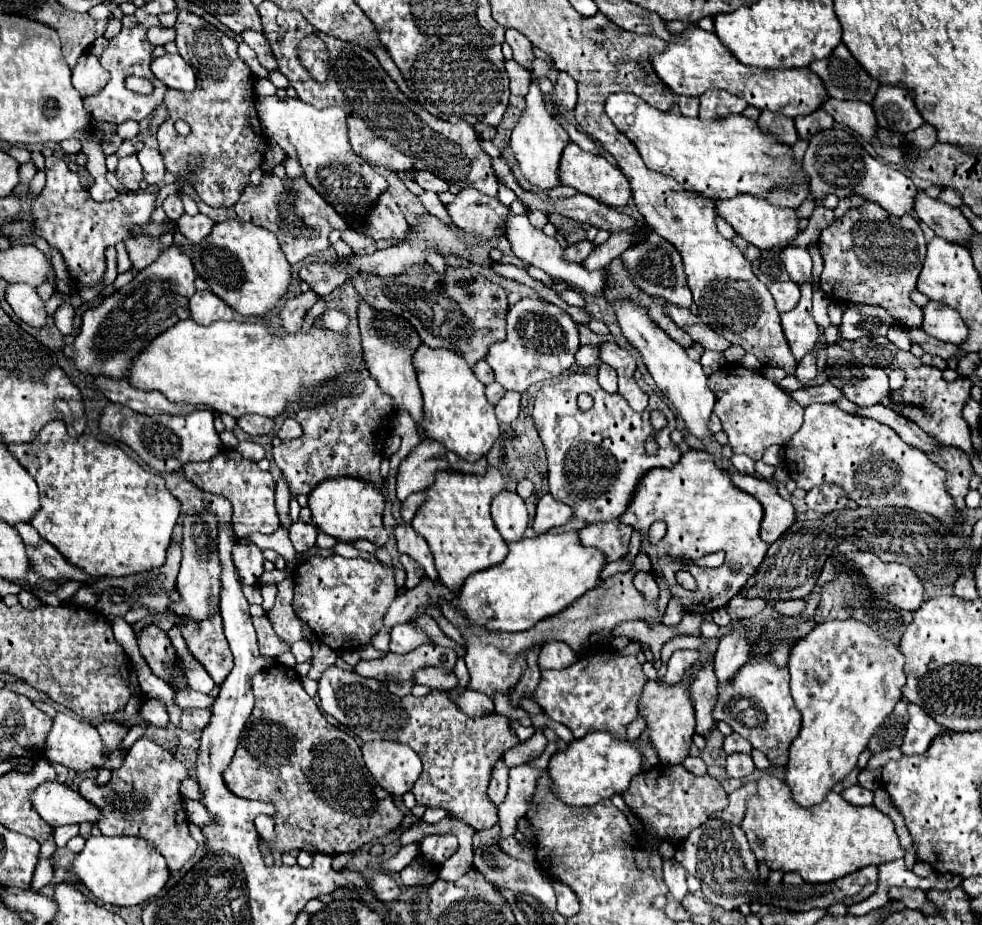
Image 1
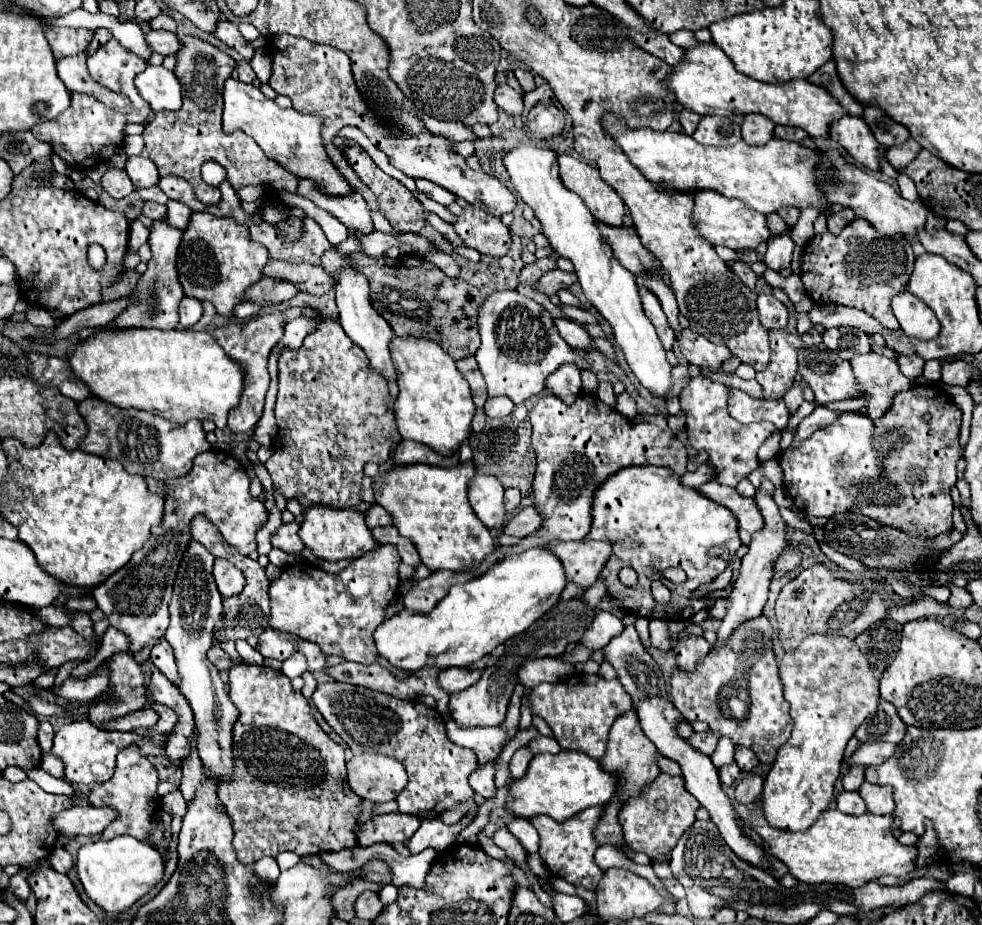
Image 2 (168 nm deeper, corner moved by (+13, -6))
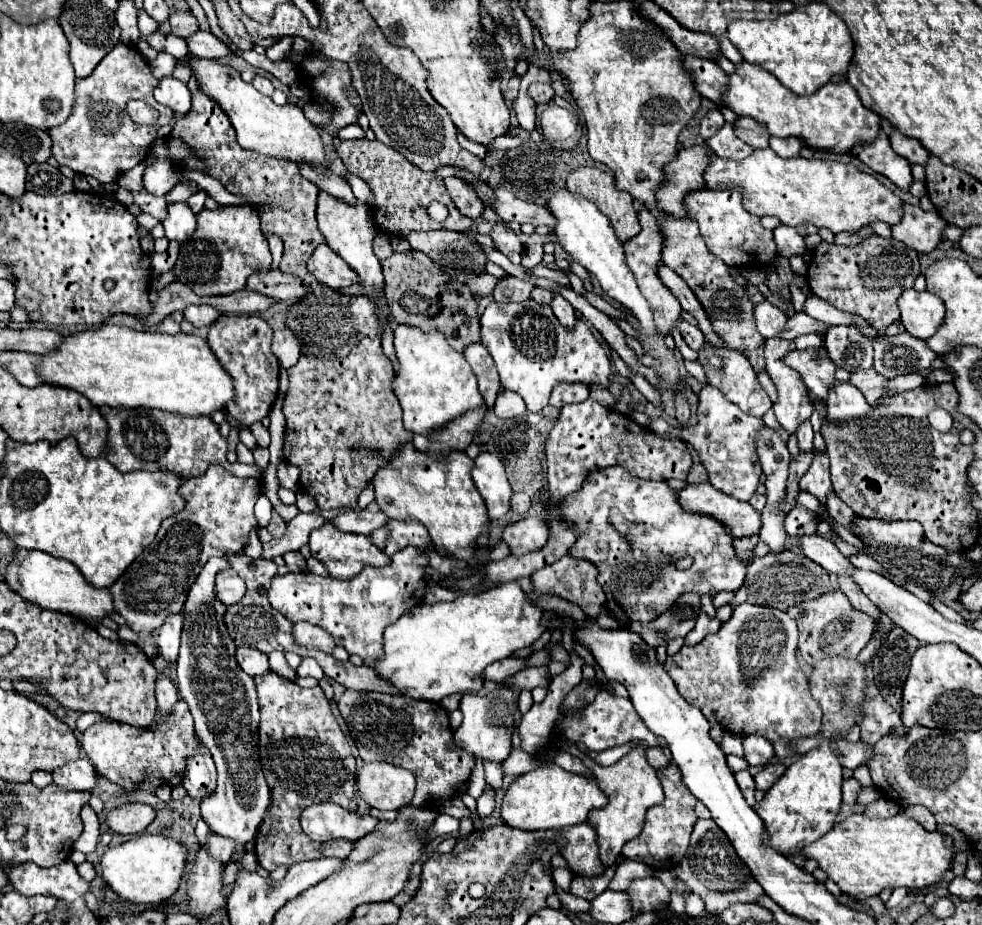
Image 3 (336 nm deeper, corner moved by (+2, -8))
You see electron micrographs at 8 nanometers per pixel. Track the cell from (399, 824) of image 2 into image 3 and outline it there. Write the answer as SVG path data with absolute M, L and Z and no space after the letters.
M333 802L313 804L301 814L301 828L315 842L329 842L339 838L357 842L359 838L375 830L375 826L377 818L343 810Z

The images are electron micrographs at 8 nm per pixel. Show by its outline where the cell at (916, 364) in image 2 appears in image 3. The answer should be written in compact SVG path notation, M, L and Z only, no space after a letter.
M901 332L895 336L879 334L871 338L873 342L873 368L877 374L885 378L895 378L899 374L925 372L931 362L937 358L925 340L911 336L909 332Z

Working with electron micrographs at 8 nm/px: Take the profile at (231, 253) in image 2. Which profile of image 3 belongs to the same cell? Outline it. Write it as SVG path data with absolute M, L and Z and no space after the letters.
M249 204L219 206L217 210L201 210L197 214L195 234L181 246L173 272L179 282L187 284L199 296L231 294L245 288L245 280L253 272L267 272L271 252L267 238L259 230L257 210Z

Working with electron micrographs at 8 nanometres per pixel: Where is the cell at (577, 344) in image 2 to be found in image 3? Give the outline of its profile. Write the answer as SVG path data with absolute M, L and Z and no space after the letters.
M553 292L551 308L553 308L555 316L559 318L559 322L561 322L563 326L575 326L575 322L577 322L575 310L573 310L573 306L571 306L559 292Z

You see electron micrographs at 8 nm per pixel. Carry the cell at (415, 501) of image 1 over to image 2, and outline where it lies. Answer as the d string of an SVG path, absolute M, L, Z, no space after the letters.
M374 504L374 506L366 512L366 524L368 524L370 528L374 528L374 526L390 526L390 524L392 524L392 516L390 516L382 506Z

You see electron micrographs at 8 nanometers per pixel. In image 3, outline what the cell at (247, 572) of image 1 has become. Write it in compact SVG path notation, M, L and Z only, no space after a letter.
M223 570L215 578L215 594L219 602L231 606L245 594L245 582L233 570Z

